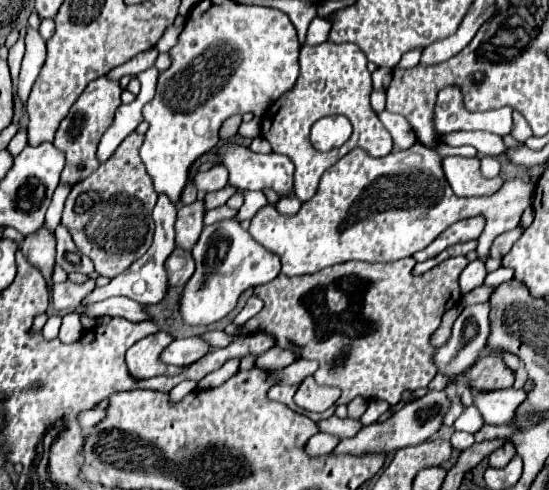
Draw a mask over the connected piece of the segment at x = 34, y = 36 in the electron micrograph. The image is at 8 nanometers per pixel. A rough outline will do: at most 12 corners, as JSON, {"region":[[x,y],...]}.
{"region":[[26,29],[26,55],[18,79],[18,97],[28,93],[44,65],[46,43]]}

